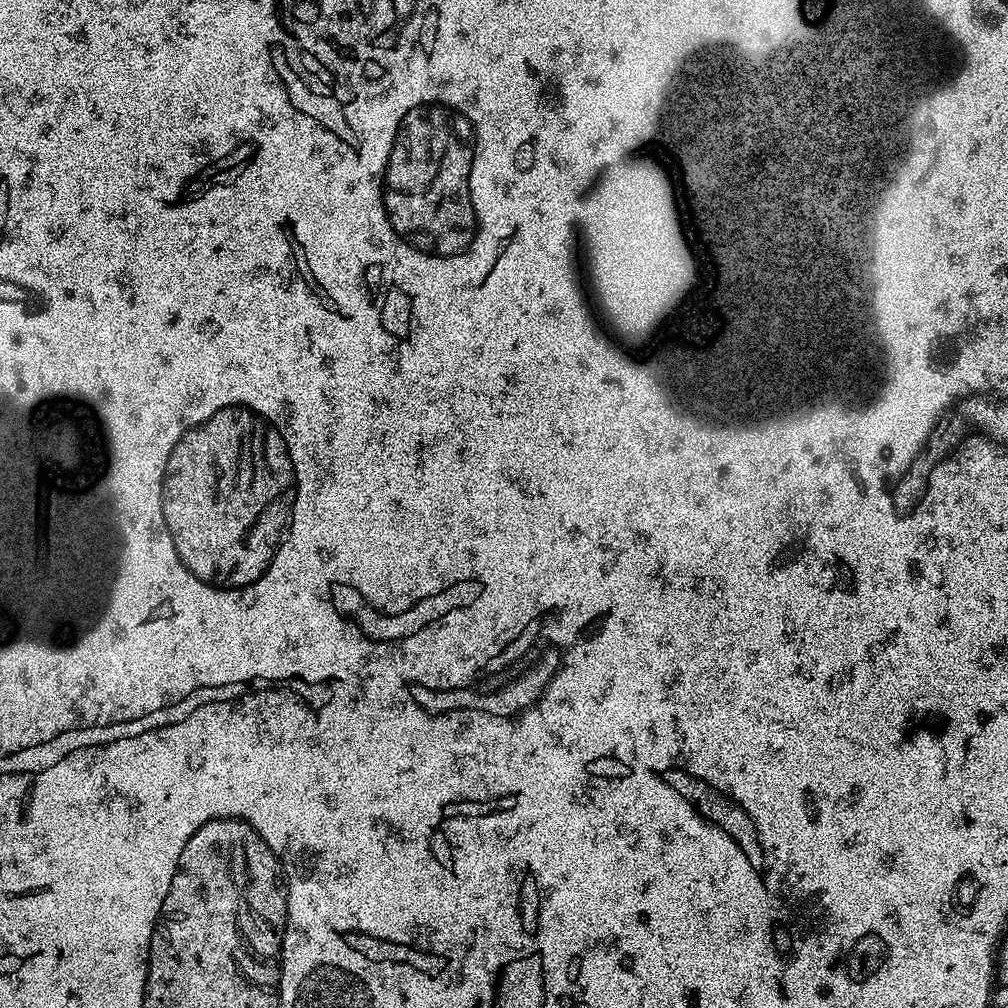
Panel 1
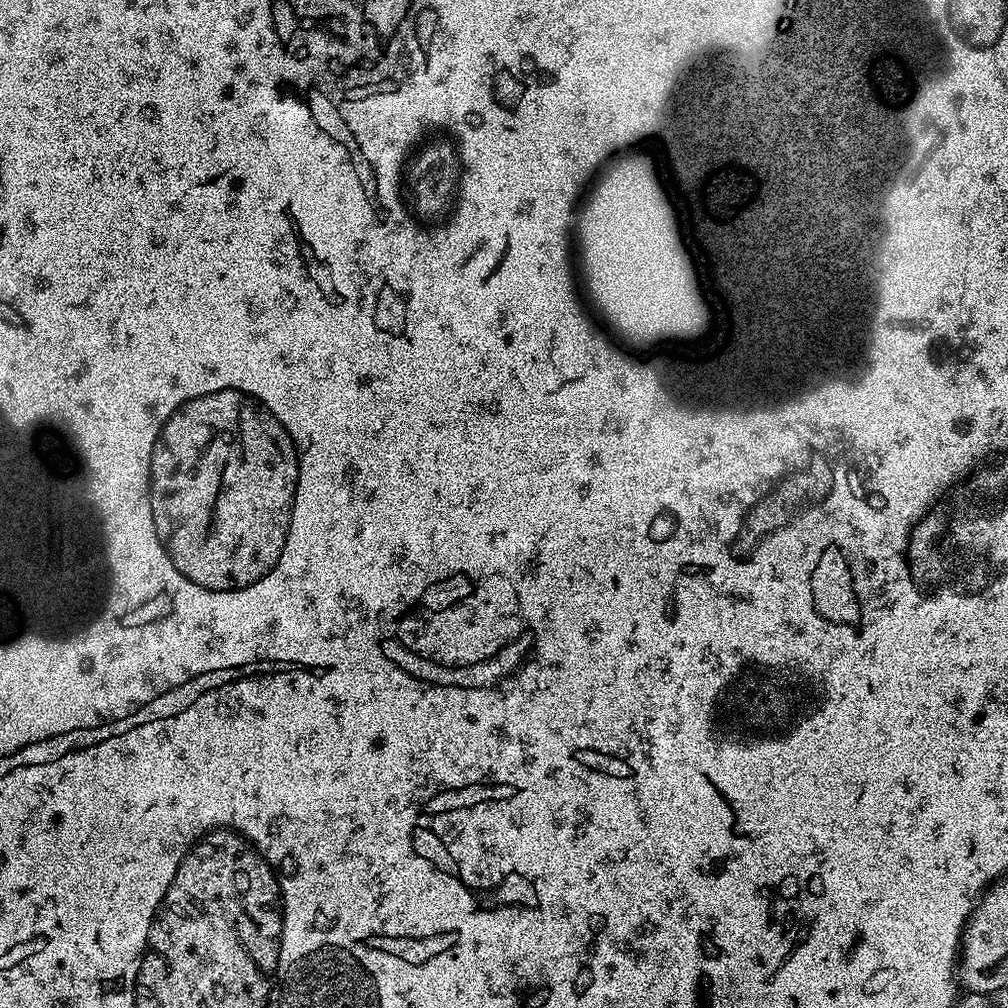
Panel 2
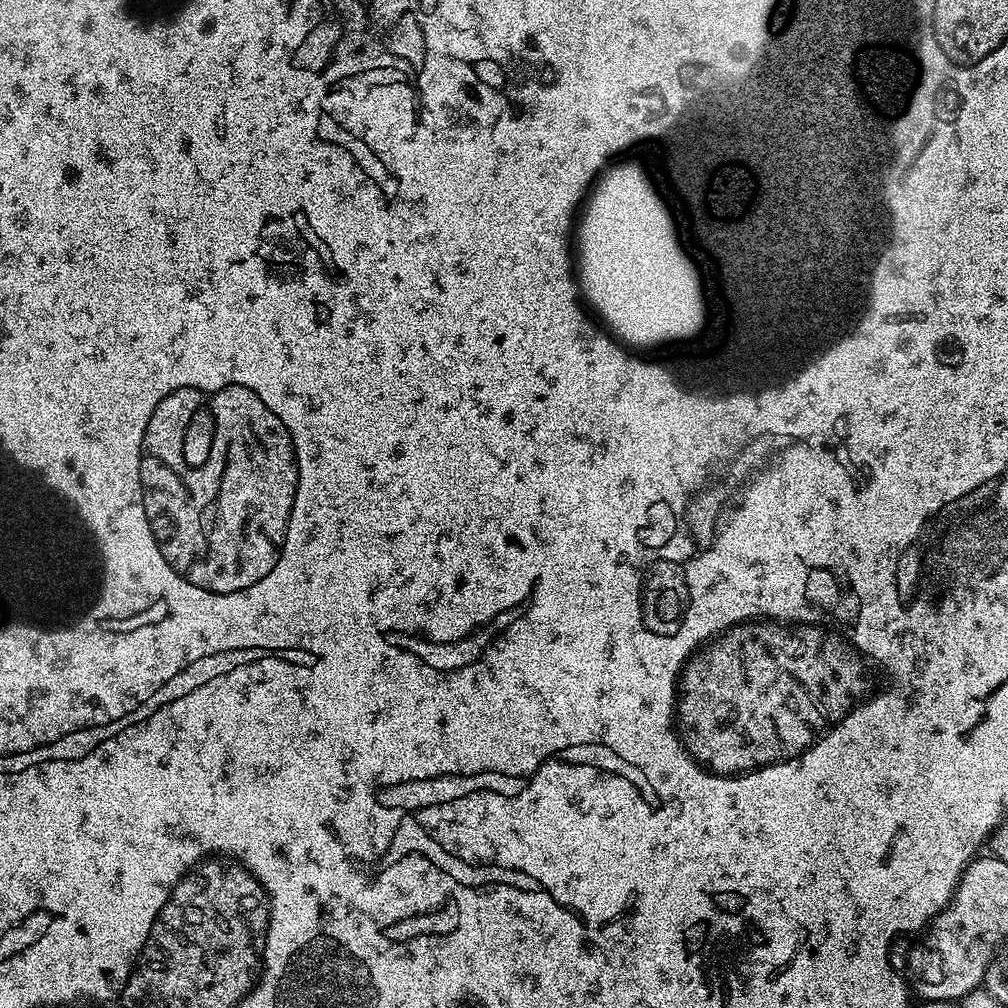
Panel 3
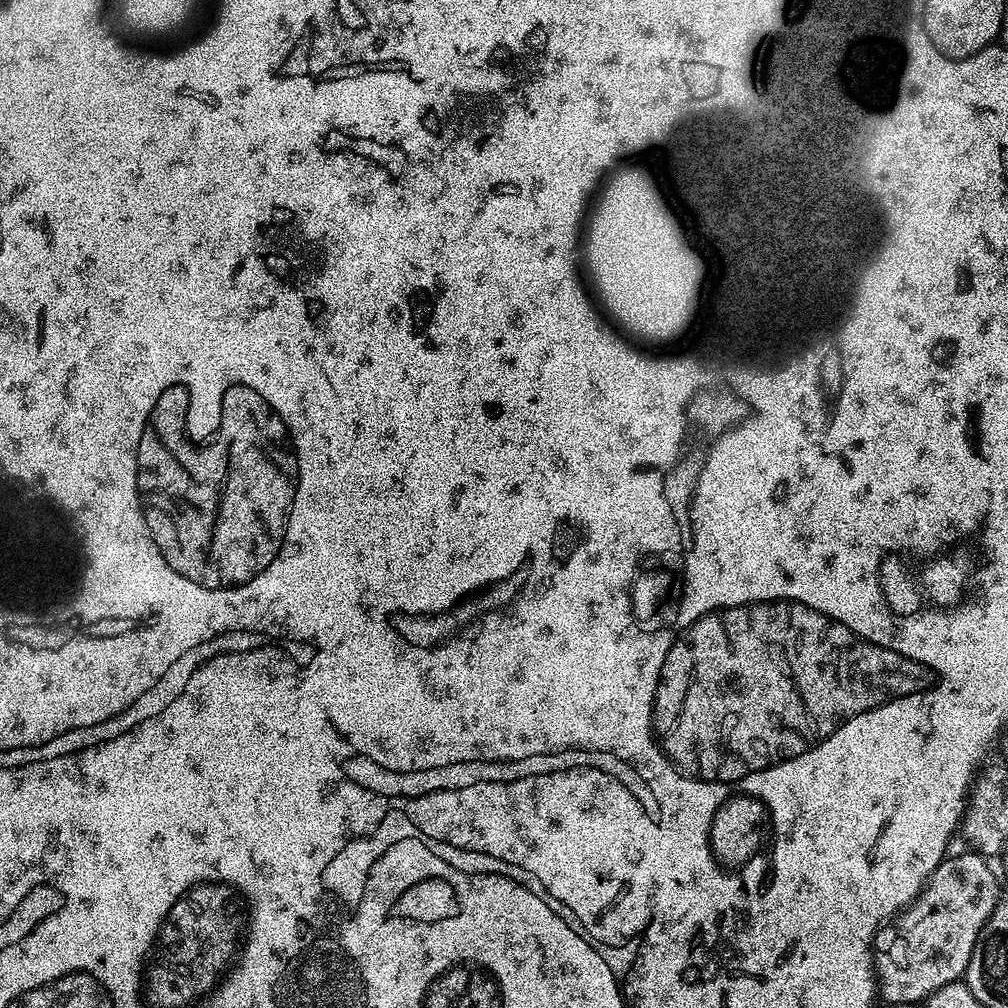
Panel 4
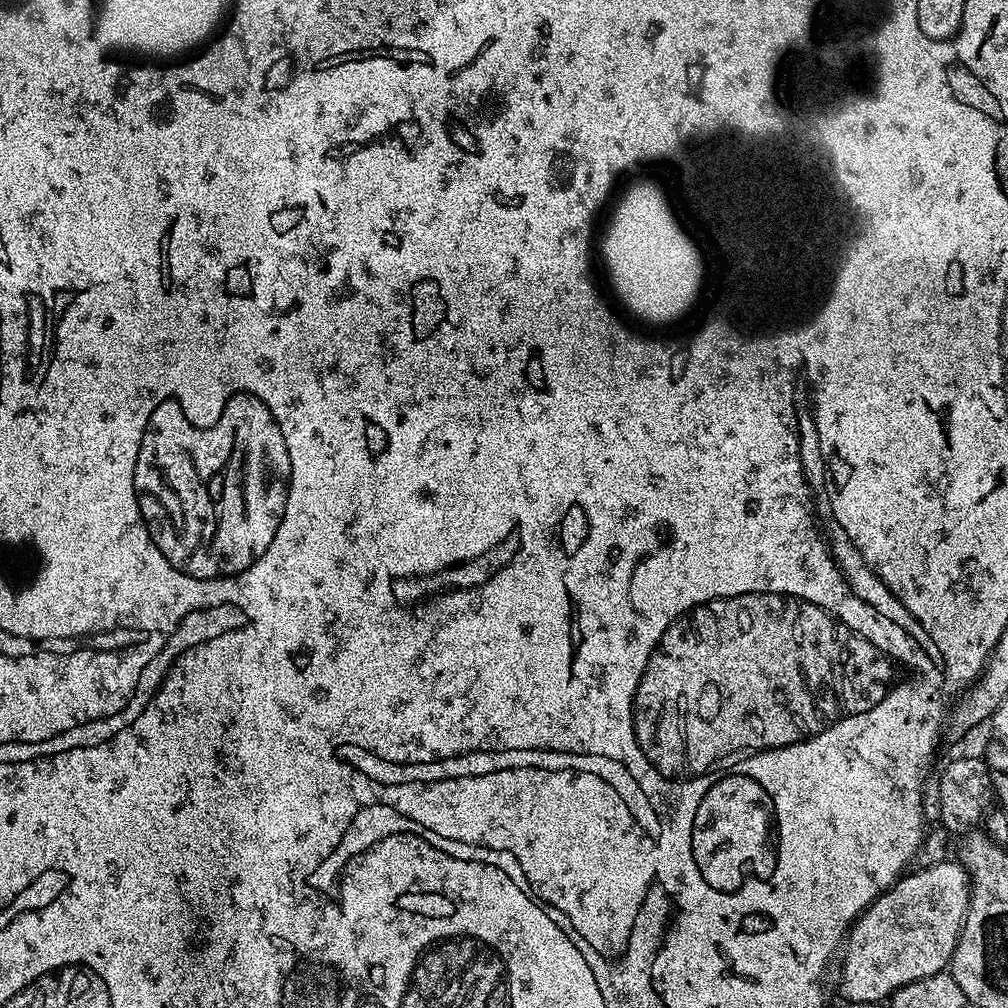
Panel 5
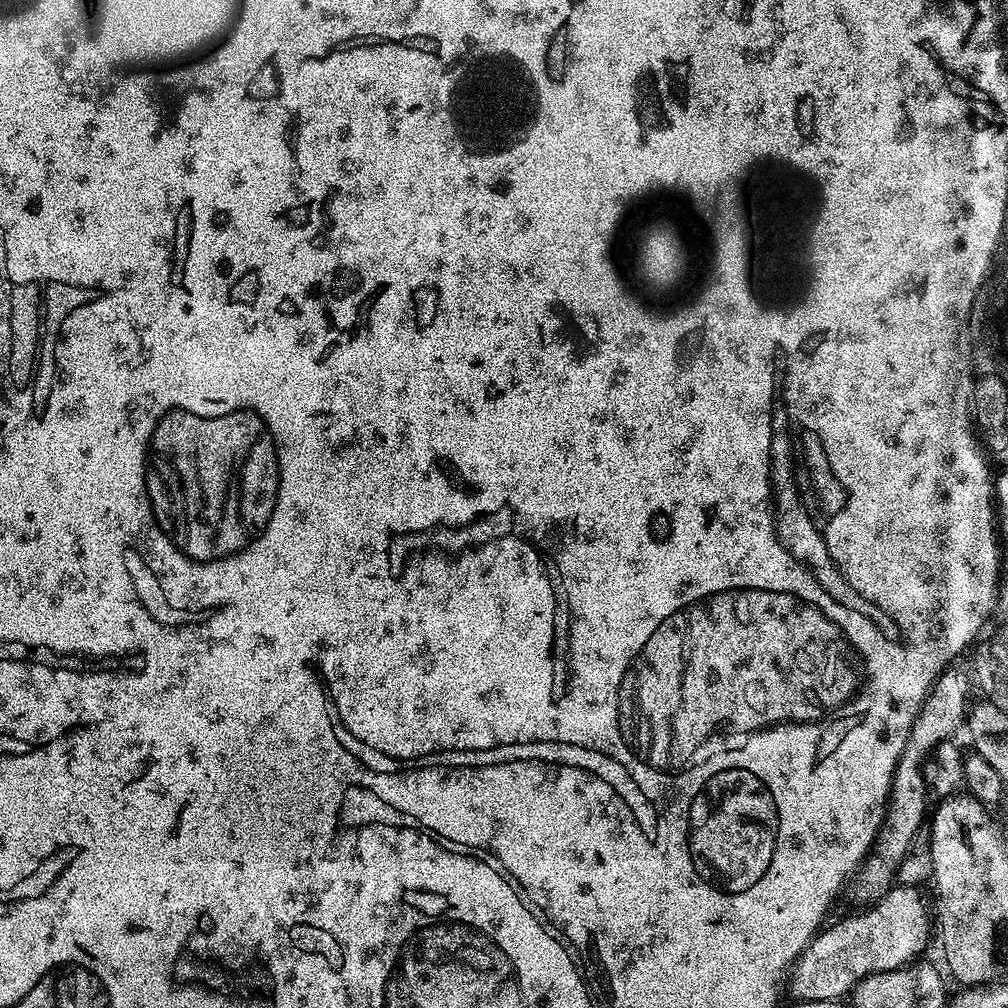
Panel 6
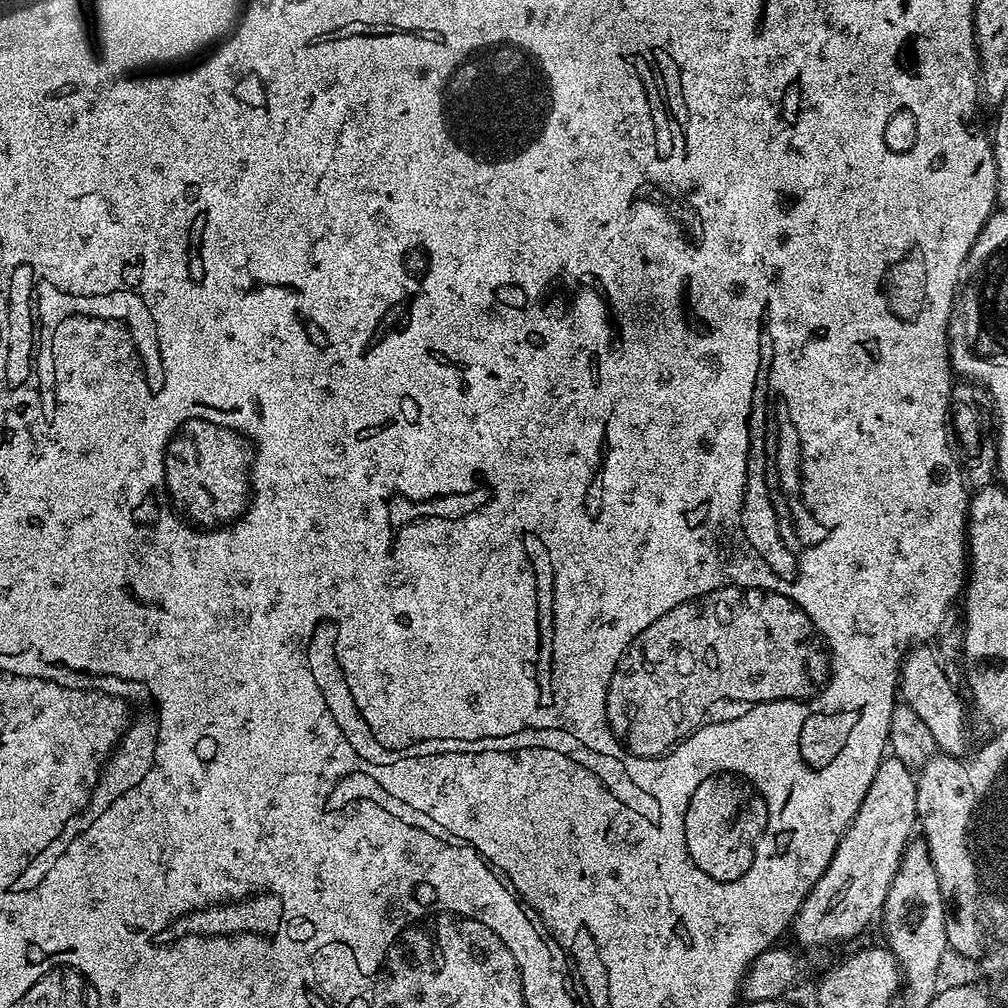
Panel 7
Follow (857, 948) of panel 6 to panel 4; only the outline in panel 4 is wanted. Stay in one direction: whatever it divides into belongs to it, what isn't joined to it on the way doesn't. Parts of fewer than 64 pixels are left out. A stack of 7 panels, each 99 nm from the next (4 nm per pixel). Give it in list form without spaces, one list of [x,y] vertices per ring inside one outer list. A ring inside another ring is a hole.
[[[969,850],[961,857],[944,857],[916,901],[876,933],[874,967],[878,996],[889,1006],[927,1001],[934,990],[957,983],[968,969],[976,940],[1002,899],[1001,881],[987,859]]]

